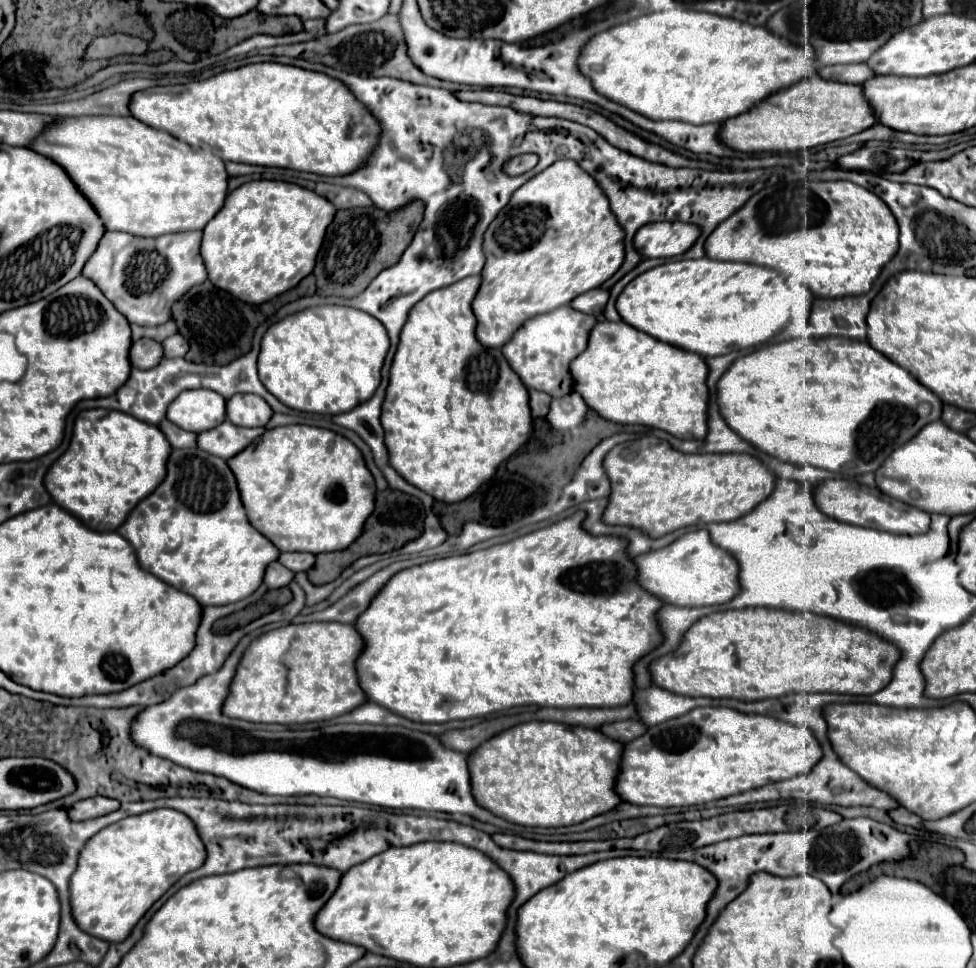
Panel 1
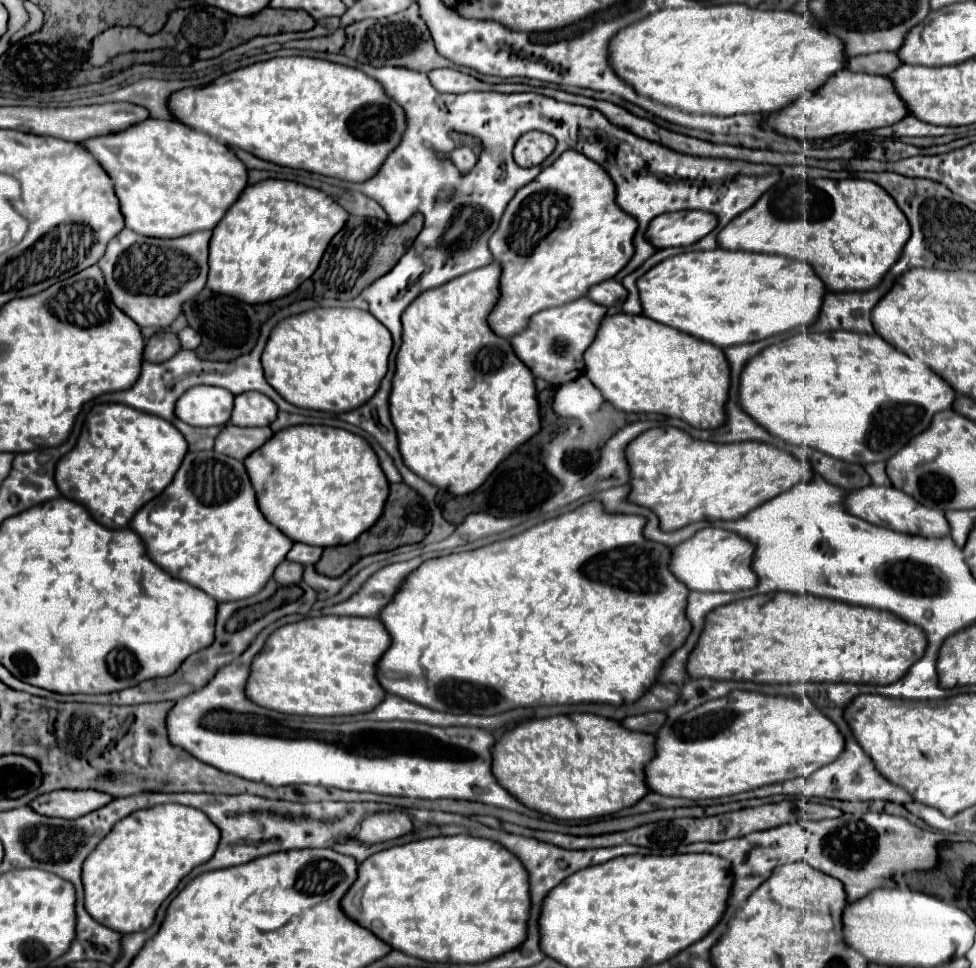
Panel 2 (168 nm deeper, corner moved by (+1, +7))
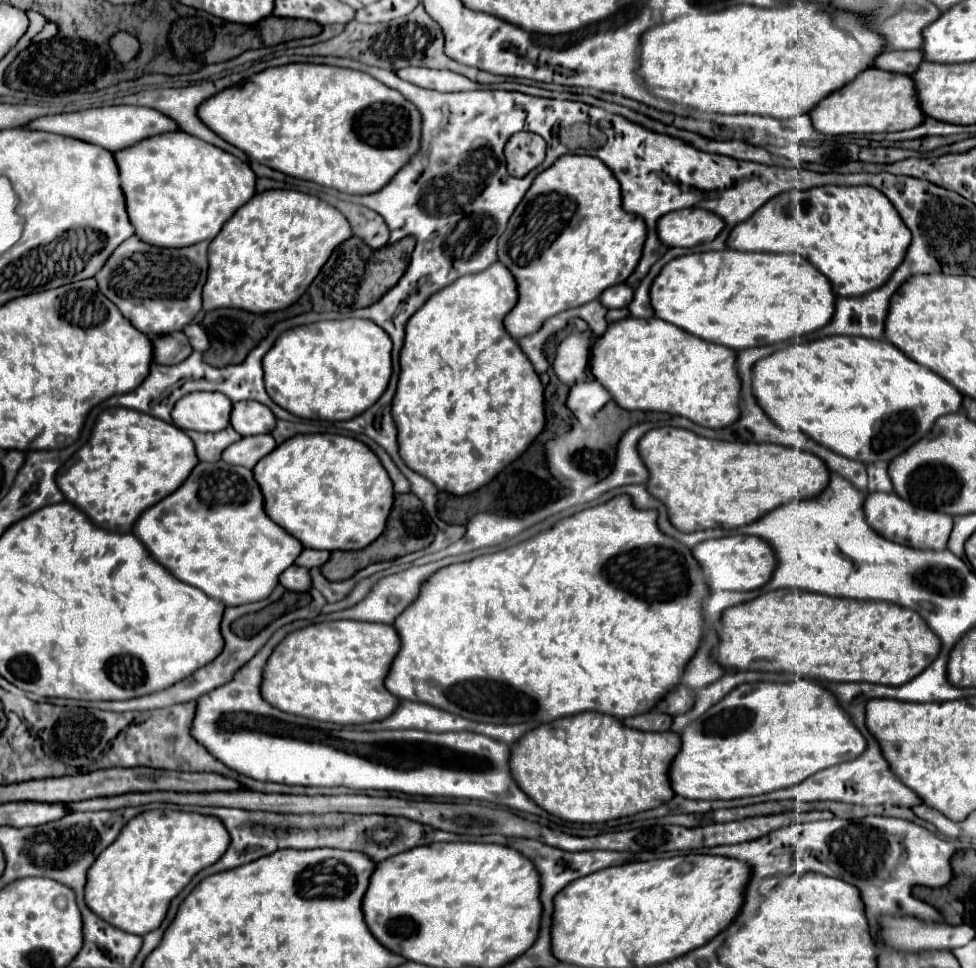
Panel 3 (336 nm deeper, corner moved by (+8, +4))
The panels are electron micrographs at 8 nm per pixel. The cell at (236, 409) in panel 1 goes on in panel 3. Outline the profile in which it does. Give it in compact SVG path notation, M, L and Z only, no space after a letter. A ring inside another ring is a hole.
M241 402L233 404L231 412L231 426L241 436L255 436L255 434L269 434L275 428L275 416L265 404L257 402Z

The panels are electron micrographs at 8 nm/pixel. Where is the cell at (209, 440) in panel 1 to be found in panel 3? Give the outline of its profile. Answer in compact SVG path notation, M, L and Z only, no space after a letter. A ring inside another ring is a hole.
M271 434L241 438L237 444L231 444L223 452L223 460L229 464L253 468L261 458L265 458L269 452L273 452L275 446L277 446L277 442L273 440Z

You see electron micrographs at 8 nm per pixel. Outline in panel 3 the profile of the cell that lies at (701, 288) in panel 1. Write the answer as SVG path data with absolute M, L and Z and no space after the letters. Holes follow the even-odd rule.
M725 248L719 252L699 252L671 260L651 286L651 306L657 318L679 326L693 336L733 350L745 350L791 340L823 328L833 318L835 294L829 278L799 254L739 252Z

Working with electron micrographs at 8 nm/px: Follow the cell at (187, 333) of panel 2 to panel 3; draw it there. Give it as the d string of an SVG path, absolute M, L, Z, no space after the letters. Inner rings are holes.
M189 324L183 332L189 336L189 342L193 344L195 350L205 352L209 348L209 336L207 336L207 332L199 324Z

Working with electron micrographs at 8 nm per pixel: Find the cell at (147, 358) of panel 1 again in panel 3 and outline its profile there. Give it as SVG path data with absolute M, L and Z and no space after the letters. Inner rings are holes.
M173 332L171 336L161 336L153 340L155 344L155 362L157 364L177 364L183 362L191 352L191 344L183 332Z

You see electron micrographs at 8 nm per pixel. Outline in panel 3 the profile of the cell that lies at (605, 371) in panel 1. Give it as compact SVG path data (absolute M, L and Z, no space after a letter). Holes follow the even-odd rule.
M625 318L625 320L619 320L619 322L613 322L607 332L599 338L599 342L595 342L593 350L591 350L591 372L593 376L605 384L605 388L609 388L609 394L613 396L613 400L621 406L621 408L627 408L627 410L651 410L651 412L667 412L667 414L677 414L677 416L685 416L701 426L707 426L707 428L727 428L731 426L733 422L739 420L741 416L741 378L739 378L739 372L737 372L737 352L733 352L731 348L727 346L721 346L721 344L713 344L713 342L705 342L669 322L663 322L661 318L649 318L649 320L643 320L643 318Z

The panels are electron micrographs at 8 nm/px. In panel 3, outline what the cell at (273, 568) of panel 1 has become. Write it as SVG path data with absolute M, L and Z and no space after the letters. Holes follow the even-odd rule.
M289 566L279 580L287 590L291 592L307 592L311 588L311 576L307 568L301 566Z

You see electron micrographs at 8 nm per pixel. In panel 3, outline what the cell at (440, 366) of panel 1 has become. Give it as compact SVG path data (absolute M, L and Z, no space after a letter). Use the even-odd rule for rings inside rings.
M495 262L479 274L455 280L409 318L399 360L401 374L393 416L397 416L401 458L415 472L433 480L439 490L463 496L489 484L529 448L545 426L543 384L517 340L503 326L503 318L515 304L517 282L505 264Z

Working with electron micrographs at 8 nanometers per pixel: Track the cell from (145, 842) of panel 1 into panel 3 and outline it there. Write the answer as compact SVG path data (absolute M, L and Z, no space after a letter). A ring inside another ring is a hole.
M147 810L135 816L89 870L85 902L109 924L145 936L161 926L171 900L195 874L217 862L229 848L229 832L215 816L185 810Z

